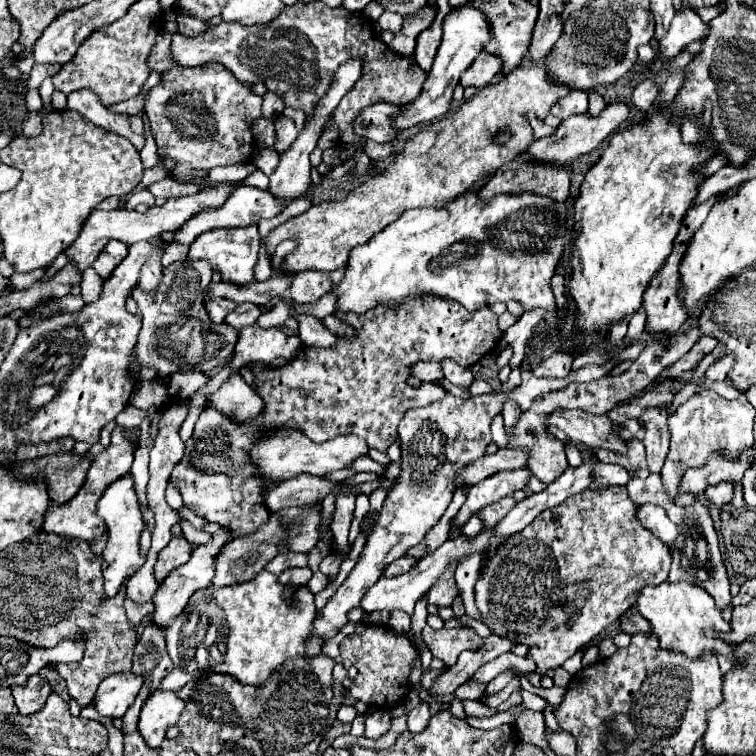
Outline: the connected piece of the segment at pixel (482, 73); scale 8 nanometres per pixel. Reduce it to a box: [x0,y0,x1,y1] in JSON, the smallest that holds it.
[460,52,502,88]

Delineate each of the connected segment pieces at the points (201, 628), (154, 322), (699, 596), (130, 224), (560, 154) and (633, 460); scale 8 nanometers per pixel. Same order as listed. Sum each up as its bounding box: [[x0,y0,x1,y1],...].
[[158,570,316,690],[132,258,238,376],[636,582,734,662],[64,184,232,274],[528,104,630,164],[596,440,650,478]]

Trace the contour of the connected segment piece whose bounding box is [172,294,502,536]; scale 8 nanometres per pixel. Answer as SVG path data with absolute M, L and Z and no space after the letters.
M432 294L424 296L422 300L414 300L414 298L402 300L400 306L378 304L376 308L364 314L336 312L336 316L340 322L356 330L352 338L338 338L336 346L332 348L302 346L296 358L286 362L282 368L272 368L270 364L264 364L264 362L252 362L250 370L254 374L254 386L260 398L264 400L264 408L260 416L246 418L244 422L236 422L236 420L230 420L230 416L222 414L212 404L202 408L192 436L184 442L186 444L184 458L172 470L172 482L180 488L186 508L194 510L206 522L216 522L224 528L234 530L234 534L238 536L254 532L270 516L270 510L266 508L266 502L264 502L264 488L270 488L272 484L276 484L276 482L264 480L256 472L256 466L252 464L252 458L250 458L252 446L262 436L274 430L280 430L280 428L302 430L312 442L326 442L340 434L356 434L364 438L370 448L386 452L386 448L396 440L398 422L408 408L428 406L445 396L445 390L439 384L423 383L419 388L412 388L408 384L408 378L412 376L410 368L416 362L420 360L442 362L450 358L461 367L470 368L482 356L486 356L488 352L494 352L502 338L502 330L498 328L498 316L488 306L468 312L460 302L450 300L450 298L438 298Z

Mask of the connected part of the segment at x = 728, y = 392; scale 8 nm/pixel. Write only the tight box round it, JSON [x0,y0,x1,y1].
[694,378,742,400]

